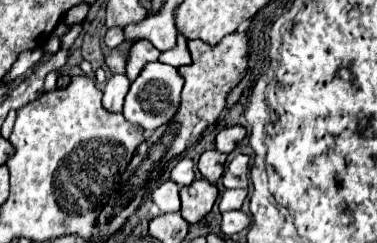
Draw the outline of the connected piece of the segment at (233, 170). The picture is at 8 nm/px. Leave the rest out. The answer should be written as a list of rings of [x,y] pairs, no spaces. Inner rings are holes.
[[[238,154],[222,174],[224,188],[248,188],[250,178],[250,156]]]

